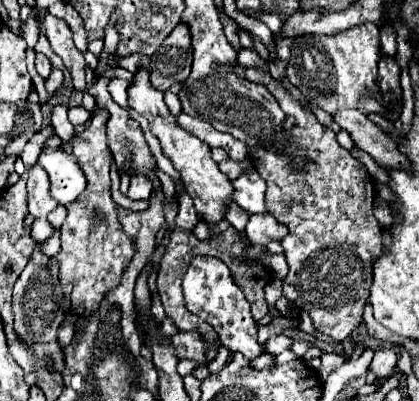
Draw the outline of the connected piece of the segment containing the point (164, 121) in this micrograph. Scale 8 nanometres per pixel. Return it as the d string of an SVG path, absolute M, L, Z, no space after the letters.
M140 69L134 77L134 83L128 87L128 103L134 111L138 111L140 115L144 115L148 119L152 135L160 141L162 153L172 161L174 169L178 171L180 179L184 181L186 191L190 193L190 197L194 201L194 207L196 207L198 215L202 217L202 221L206 225L220 223L224 219L224 215L228 213L226 203L232 197L232 181L228 179L228 175L224 175L218 169L218 163L214 163L212 153L210 153L210 145L178 127L176 117L168 111L168 107L164 103L164 93L156 91L150 85L146 69Z

